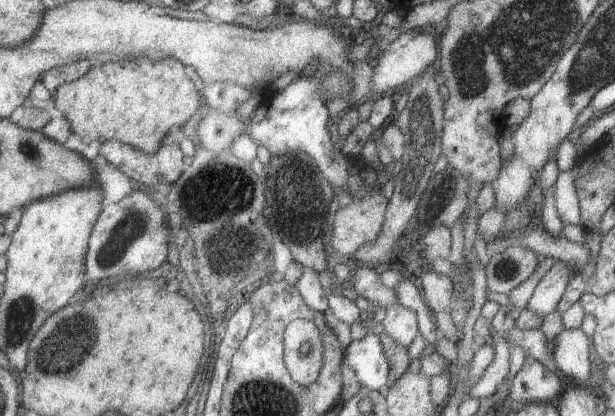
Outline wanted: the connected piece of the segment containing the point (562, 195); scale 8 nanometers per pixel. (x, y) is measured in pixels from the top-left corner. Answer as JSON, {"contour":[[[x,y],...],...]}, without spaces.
{"contour":[[[574,168],[560,171],[552,188],[554,208],[562,224],[579,225],[579,203],[574,186],[576,176],[578,170]]]}

